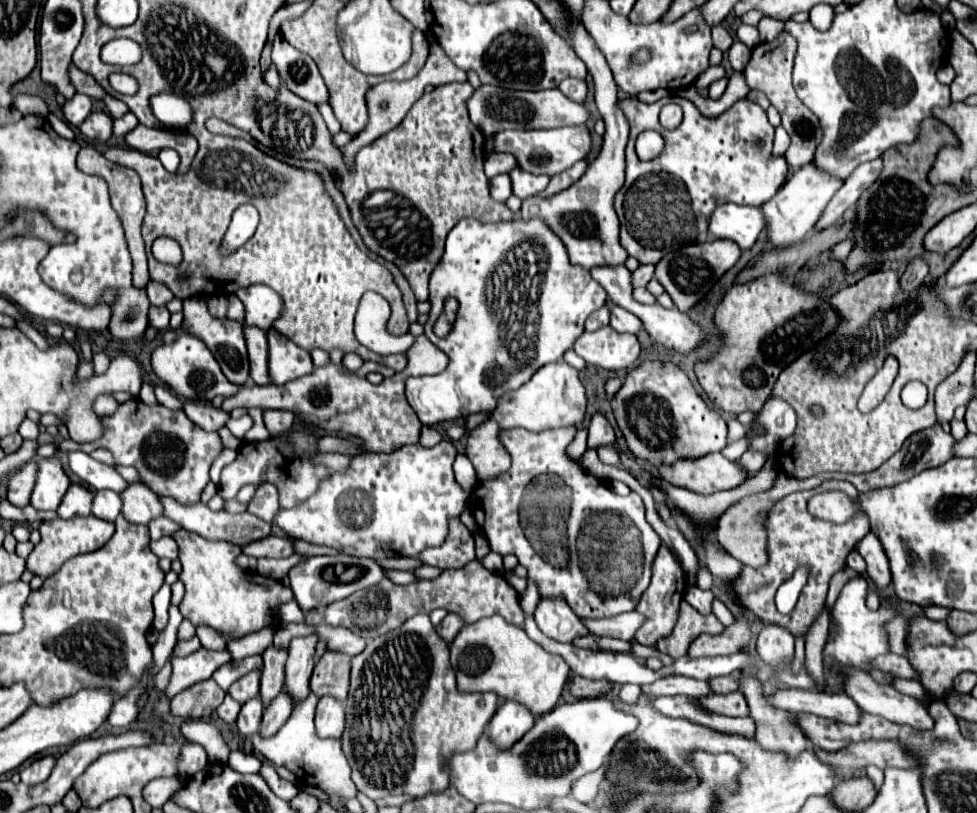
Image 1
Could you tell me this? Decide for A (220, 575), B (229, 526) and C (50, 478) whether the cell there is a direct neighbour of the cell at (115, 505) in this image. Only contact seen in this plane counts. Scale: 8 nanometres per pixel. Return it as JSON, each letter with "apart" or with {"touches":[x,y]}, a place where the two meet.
{"A":"apart","B":"apart","C":"apart"}

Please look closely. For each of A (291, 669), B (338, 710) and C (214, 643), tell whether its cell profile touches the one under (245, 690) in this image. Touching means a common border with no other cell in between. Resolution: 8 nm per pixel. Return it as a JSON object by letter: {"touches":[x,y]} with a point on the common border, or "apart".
{"A":"apart","B":"apart","C":"apart"}

